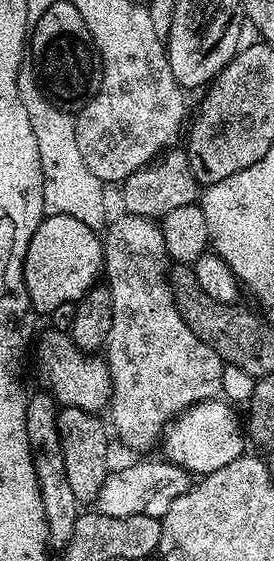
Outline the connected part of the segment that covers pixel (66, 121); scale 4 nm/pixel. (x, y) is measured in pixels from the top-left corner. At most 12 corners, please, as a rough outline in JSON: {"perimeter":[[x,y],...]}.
{"perimeter":[[34,71],[19,93],[41,154],[44,213],[102,229],[105,184],[85,166],[75,116]]}

